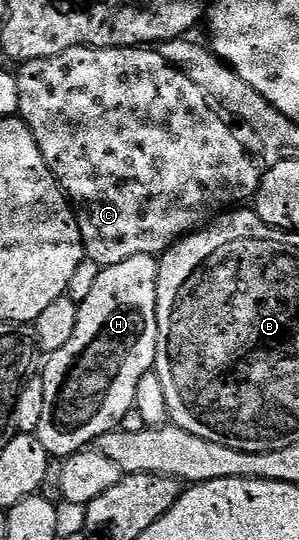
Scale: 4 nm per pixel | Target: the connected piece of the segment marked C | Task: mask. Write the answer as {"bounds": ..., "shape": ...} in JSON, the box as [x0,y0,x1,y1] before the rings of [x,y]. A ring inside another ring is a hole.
{"bounds":[16,45,262,267],"shape":[[[81,45],[64,51],[60,55],[32,59],[25,62],[19,69],[22,70],[17,70],[16,73],[18,79],[17,116],[21,117],[23,123],[32,131],[52,175],[58,180],[58,186],[73,202],[72,208],[82,232],[82,246],[86,249],[86,256],[91,257],[96,264],[105,267],[124,263],[124,259],[132,259],[132,255],[158,257],[165,253],[175,241],[185,237],[187,233],[195,232],[203,223],[217,218],[231,206],[238,207],[249,202],[258,192],[258,185],[262,182],[260,168],[258,169],[257,163],[246,154],[241,139],[226,126],[227,118],[206,98],[204,91],[200,91],[200,87],[196,87],[196,83],[188,79],[188,75],[184,75],[176,67],[168,64],[157,48],[94,49],[91,45]]]}

